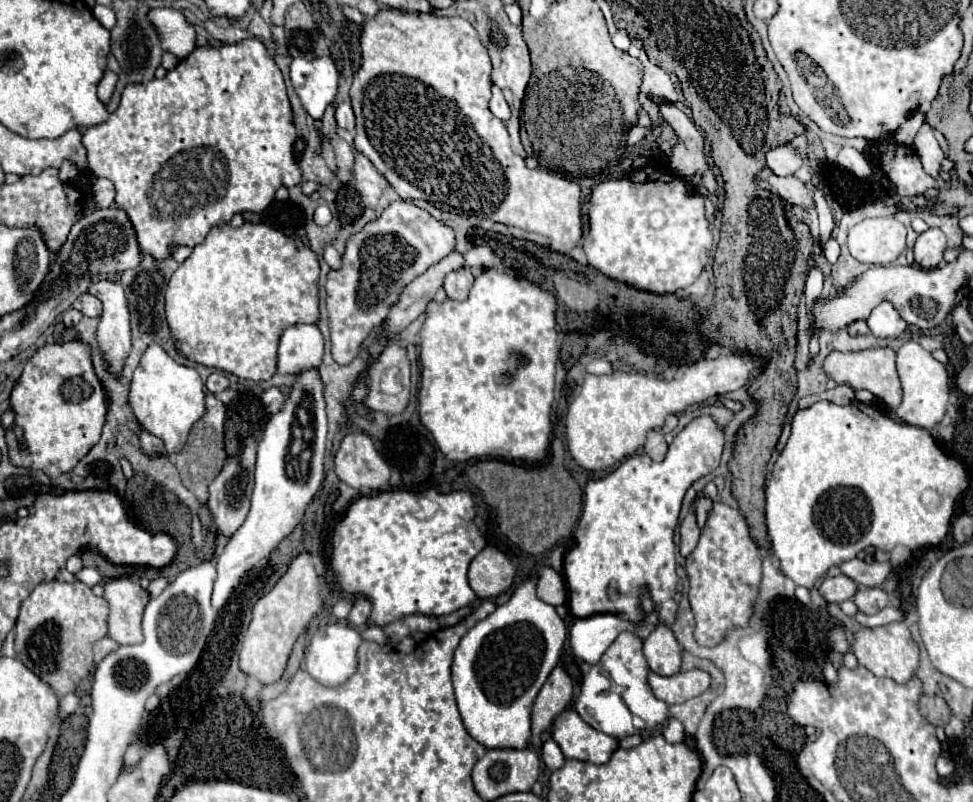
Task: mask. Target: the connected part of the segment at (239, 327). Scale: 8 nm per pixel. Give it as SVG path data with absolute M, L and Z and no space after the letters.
M244 222L240 228L234 228L232 224L214 226L210 230L210 234L206 236L206 240L192 248L192 254L172 274L172 278L168 282L168 288L166 288L166 320L170 324L170 330L172 330L174 338L176 338L178 350L188 360L194 360L194 362L210 366L210 368L218 368L222 372L230 372L230 374L234 374L238 378L248 378L248 380L268 380L268 378L272 378L276 374L278 342L280 342L282 332L286 328L290 328L290 326L294 326L294 324L300 324L300 322L302 324L316 324L318 318L320 318L320 310L318 310L318 276L320 276L318 254L310 248L310 244L306 240L296 242L292 236L286 236L280 230L274 230L268 224L248 224L248 222Z

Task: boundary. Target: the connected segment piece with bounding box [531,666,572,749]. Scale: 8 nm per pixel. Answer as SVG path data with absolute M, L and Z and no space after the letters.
M556 666L552 674L548 676L546 684L538 692L534 706L532 706L531 725L532 737L531 743L537 749L541 749L543 742L541 740L542 732L546 732L552 724L552 720L568 706L572 700L572 680L566 674L562 666Z

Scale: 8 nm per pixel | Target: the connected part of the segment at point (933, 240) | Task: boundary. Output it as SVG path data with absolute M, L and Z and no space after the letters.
M928 228L922 232L914 246L914 262L922 268L930 270L936 268L942 262L946 250L946 236L940 228Z

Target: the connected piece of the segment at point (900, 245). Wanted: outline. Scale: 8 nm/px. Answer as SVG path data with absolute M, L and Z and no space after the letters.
M866 218L848 232L850 254L864 264L894 262L906 248L906 226L896 218Z

